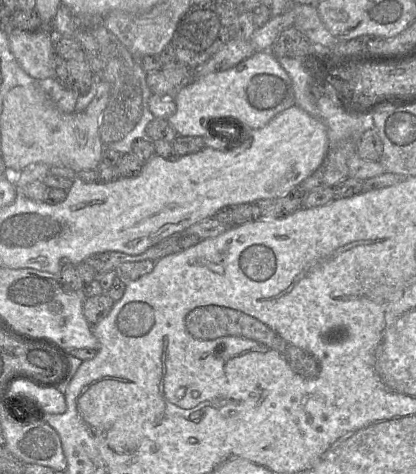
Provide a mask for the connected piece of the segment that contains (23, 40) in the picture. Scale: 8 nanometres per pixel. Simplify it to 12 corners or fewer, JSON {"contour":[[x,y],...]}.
{"contour":[[8,31],[9,48],[35,82],[54,78],[53,31]]}

